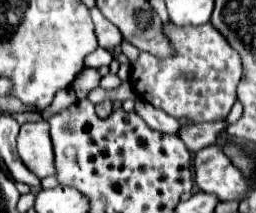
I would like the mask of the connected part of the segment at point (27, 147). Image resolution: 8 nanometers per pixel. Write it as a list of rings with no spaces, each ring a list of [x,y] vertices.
[[[27,122],[21,126],[17,136],[17,152],[23,164],[37,176],[53,176],[53,148],[49,138],[49,124],[41,122]]]

